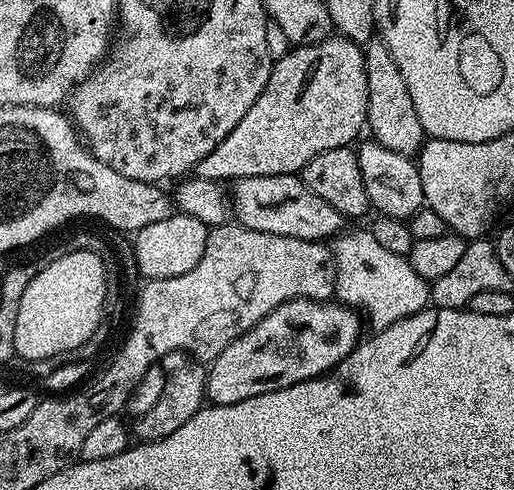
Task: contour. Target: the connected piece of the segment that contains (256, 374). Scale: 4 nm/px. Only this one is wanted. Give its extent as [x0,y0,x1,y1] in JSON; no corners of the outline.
[207,298,361,406]

